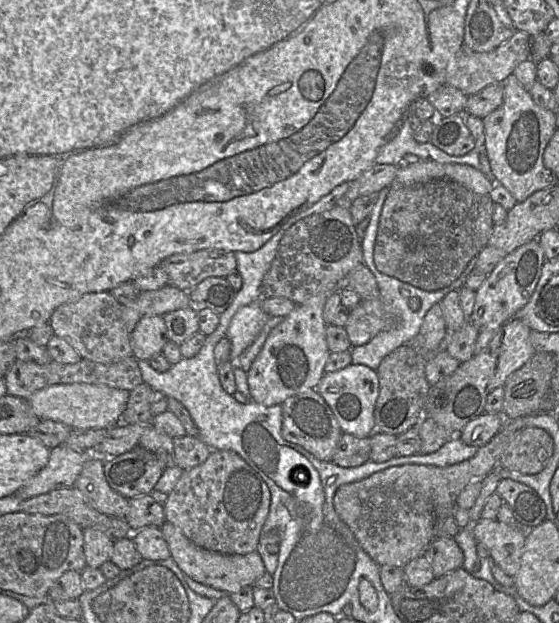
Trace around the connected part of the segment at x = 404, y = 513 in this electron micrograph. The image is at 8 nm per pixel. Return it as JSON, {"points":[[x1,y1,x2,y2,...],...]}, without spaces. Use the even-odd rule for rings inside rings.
{"points":[[521,420,507,422,487,444,478,448,473,457,454,465,393,466,360,481,343,484,334,495,335,511,374,562,379,566,403,568,413,559,426,555,435,538,436,520,454,514,459,493,470,482,492,472,510,440,525,427]]}

